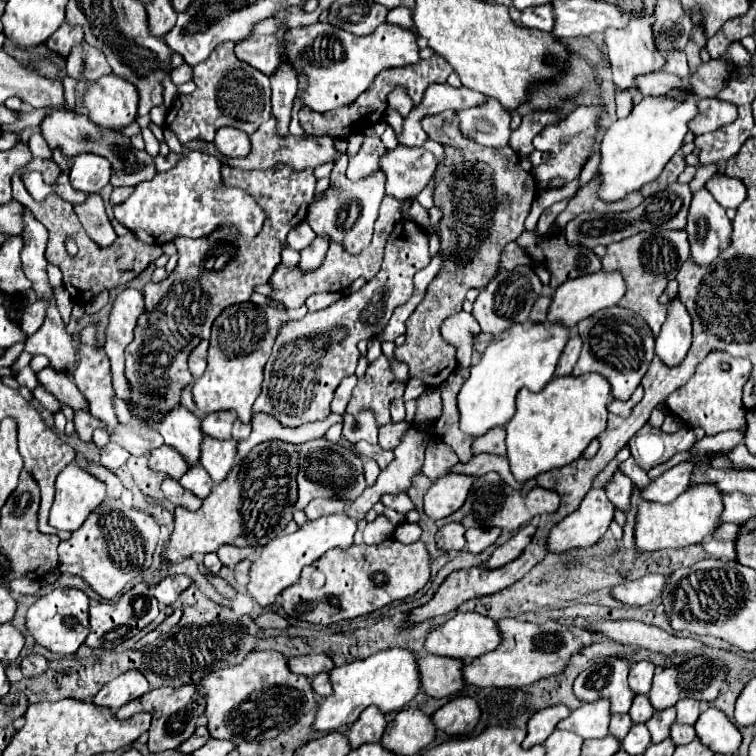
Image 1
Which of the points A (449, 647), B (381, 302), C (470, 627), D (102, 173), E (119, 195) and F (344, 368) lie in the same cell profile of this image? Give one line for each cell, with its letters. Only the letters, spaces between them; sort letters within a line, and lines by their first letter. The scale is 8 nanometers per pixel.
A C
B F
D
E

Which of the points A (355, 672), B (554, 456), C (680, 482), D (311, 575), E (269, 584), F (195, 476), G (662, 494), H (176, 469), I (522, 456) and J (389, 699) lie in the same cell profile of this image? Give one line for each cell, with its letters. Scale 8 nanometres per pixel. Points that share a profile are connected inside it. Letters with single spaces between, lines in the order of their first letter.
A J
B I
C G
D
E
F
H

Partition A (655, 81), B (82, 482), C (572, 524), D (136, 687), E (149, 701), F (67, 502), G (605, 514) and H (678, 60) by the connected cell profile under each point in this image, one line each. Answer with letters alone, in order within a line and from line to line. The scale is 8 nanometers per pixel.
A
B F
C G
D
E
H

